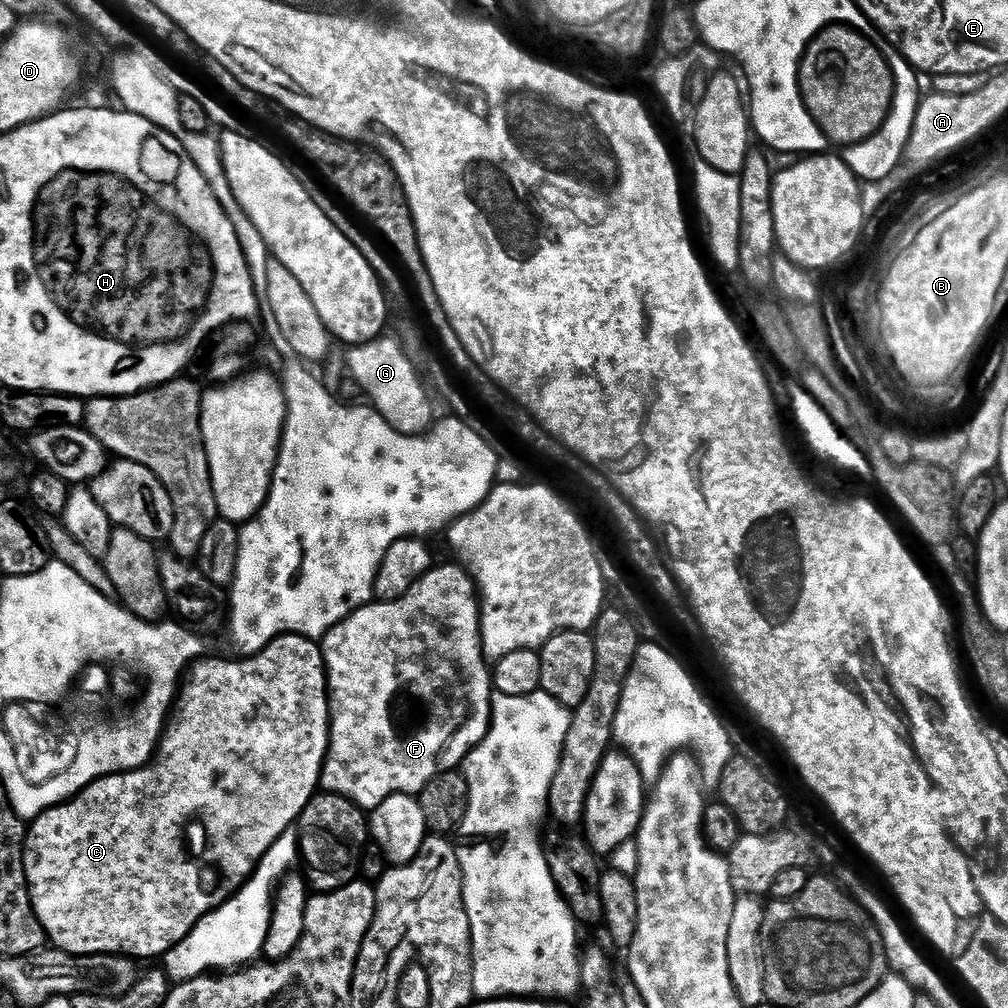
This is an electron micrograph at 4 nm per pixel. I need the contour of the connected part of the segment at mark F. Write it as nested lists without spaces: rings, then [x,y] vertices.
[[[437,563],[402,598],[382,600],[366,604],[356,612],[351,612],[341,624],[335,624],[324,637],[324,668],[328,672],[328,710],[330,727],[328,730],[328,756],[324,760],[324,769],[320,775],[320,788],[325,792],[337,792],[353,805],[371,810],[377,808],[386,798],[401,792],[407,796],[416,796],[440,772],[459,769],[468,753],[482,742],[492,723],[492,698],[494,695],[493,673],[484,654],[480,637],[480,612],[482,601],[478,595],[476,581],[472,573],[464,566]]]

